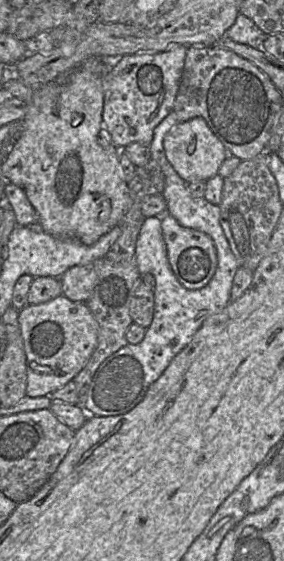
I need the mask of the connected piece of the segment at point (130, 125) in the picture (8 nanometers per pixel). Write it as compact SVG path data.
M171 45L159 53L137 53L114 59L102 81L102 119L107 136L117 149L122 150L134 142L149 147L154 129L173 110L189 47Z

